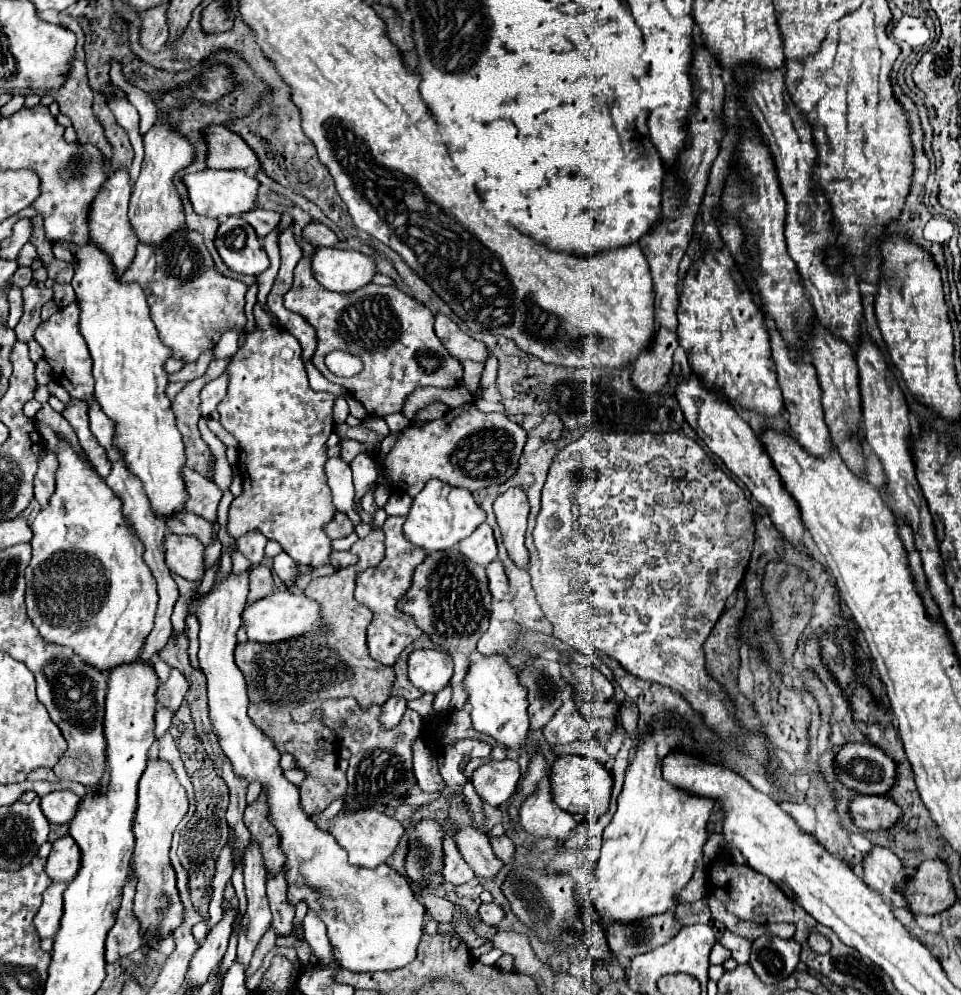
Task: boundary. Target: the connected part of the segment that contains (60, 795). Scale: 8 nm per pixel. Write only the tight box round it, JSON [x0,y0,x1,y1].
[42,791,80,823]

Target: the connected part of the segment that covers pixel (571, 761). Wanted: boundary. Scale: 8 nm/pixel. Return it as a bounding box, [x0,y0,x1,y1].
[550,755,612,817]

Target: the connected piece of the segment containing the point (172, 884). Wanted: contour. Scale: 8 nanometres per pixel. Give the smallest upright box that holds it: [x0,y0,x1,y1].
[132,759,188,951]

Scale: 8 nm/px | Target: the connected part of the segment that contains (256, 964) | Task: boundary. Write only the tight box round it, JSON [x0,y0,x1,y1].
[246,929,276,975]

